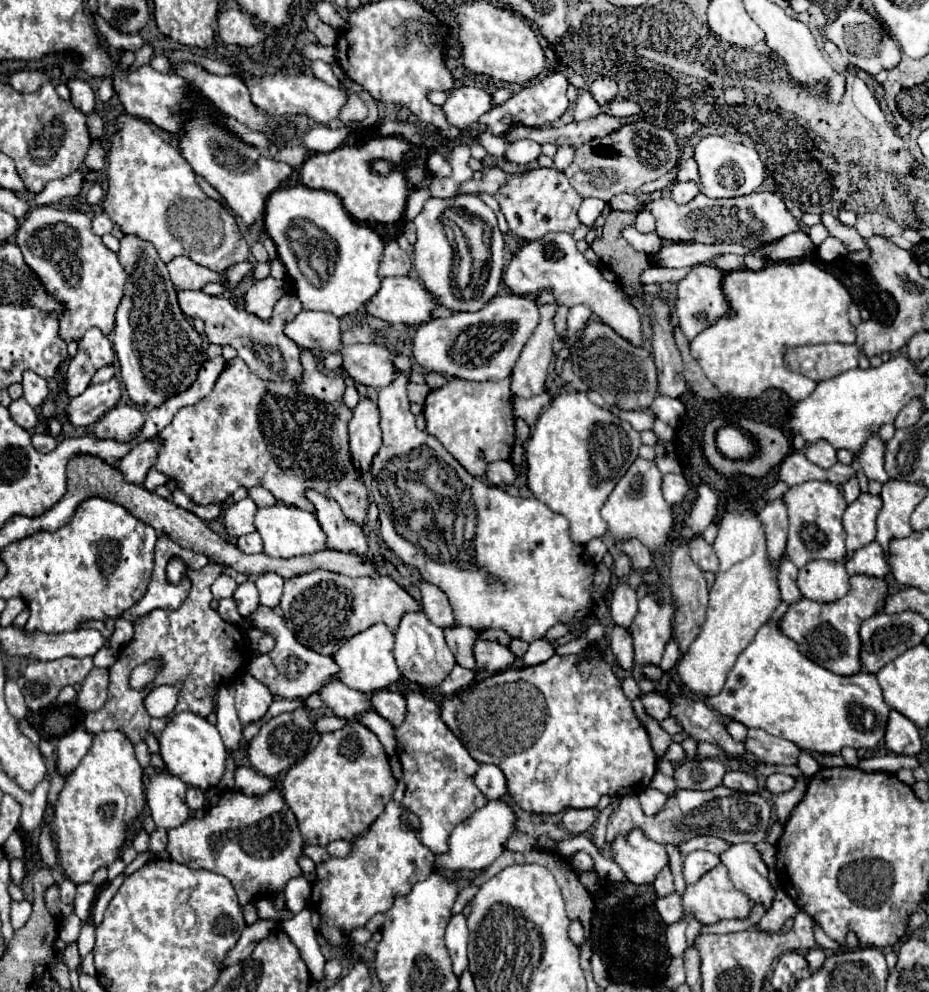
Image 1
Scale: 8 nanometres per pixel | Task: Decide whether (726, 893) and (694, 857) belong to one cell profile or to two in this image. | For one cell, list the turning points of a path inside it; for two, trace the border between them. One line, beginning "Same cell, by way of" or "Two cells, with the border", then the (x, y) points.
Two cells, with the border (687, 886), (696, 884), (709, 870), (712, 870), (721, 863)

